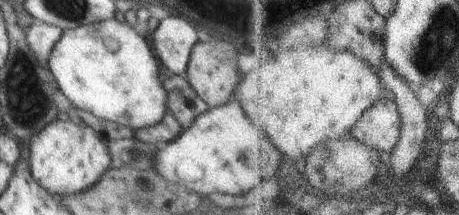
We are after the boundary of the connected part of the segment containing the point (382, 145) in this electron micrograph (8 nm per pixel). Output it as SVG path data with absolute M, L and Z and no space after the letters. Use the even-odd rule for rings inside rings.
M392 95L380 99L358 121L352 133L362 144L369 144L377 148L378 152L392 155L403 134L402 114L397 99Z

